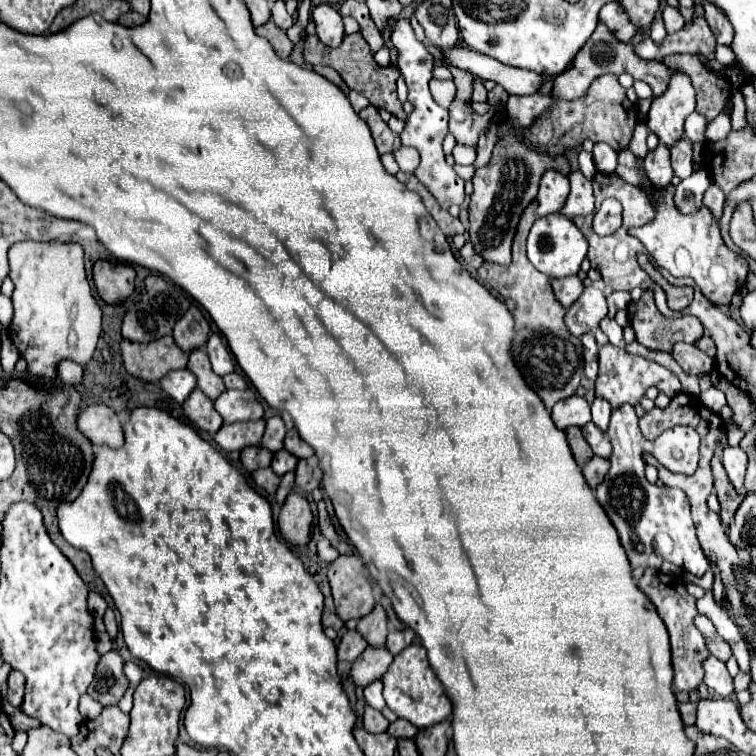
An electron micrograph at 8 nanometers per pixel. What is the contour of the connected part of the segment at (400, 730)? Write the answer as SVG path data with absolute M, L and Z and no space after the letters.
M397 719L395 723L389 725L389 735L393 735L395 739L401 739L401 737L415 737L415 733L419 731L415 725L411 725L409 721L403 721L403 719Z

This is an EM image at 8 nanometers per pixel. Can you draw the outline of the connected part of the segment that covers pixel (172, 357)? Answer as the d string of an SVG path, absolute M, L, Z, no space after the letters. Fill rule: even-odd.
M171 335L149 343L121 341L121 359L127 373L149 383L157 383L173 369L185 369L187 357L189 355L175 345Z

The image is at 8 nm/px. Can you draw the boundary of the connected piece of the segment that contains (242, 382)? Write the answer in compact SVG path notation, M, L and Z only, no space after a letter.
M237 371L225 375L223 381L225 381L227 389L247 389L247 379L241 373L237 373Z

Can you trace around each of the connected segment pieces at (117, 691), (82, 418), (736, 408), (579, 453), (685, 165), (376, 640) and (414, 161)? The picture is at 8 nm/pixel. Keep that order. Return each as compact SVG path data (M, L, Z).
M115 651L105 653L97 665L95 679L89 687L89 695L97 699L103 707L117 705L129 687L129 681L123 673L123 665L125 661Z
M89 405L79 415L79 431L95 445L109 445L109 447L123 447L123 427L119 417L113 409L105 405Z
M717 371L711 373L711 381L715 387L723 389L725 395L727 395L727 405L733 409L733 417L731 421L741 429L741 431L747 431L749 427L753 427L753 407L751 407L751 401L745 393L741 393L741 389L729 385Z
M569 427L569 429L565 429L565 433L567 433L567 441L569 441L569 447L573 451L573 457L575 457L577 465L583 467L593 457L591 447L585 443L579 427Z
M687 137L681 139L677 147L671 147L671 163L679 179L685 179L693 173L693 151L691 151L691 141Z
M375 605L369 615L359 619L357 629L365 635L369 645L379 645L385 643L387 639L387 615L381 605Z
M401 147L399 151L393 153L393 157L399 163L401 171L405 171L405 173L413 173L419 165L419 153L413 147Z

